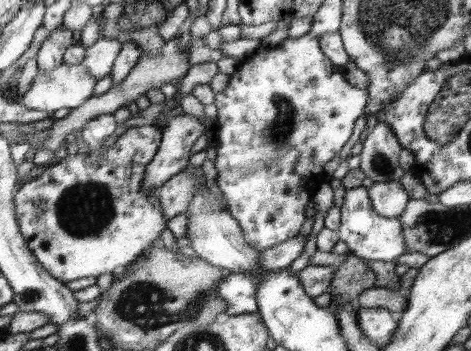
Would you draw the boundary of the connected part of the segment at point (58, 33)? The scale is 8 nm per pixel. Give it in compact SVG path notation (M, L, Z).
M66 27L55 28L44 40L36 54L38 69L49 71L64 62L64 53L69 46L77 43L77 34Z

